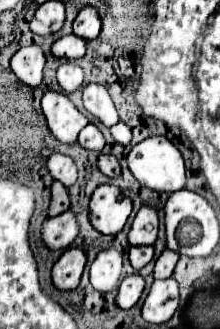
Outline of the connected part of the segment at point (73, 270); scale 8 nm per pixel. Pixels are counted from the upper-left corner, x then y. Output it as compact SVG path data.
M69 248L53 266L53 284L57 290L75 290L79 286L83 268L85 268L85 252L81 248Z

